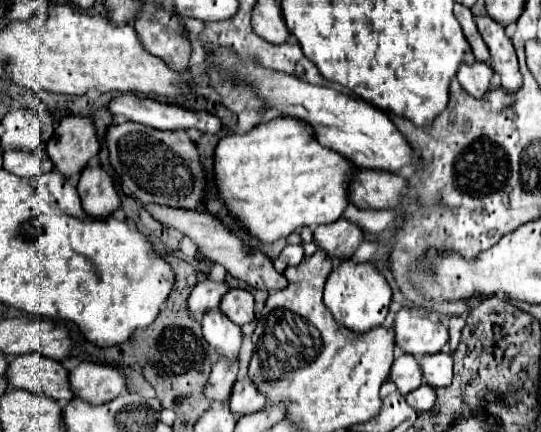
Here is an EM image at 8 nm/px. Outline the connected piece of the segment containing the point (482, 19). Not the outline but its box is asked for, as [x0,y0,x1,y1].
[475,16,523,94]

